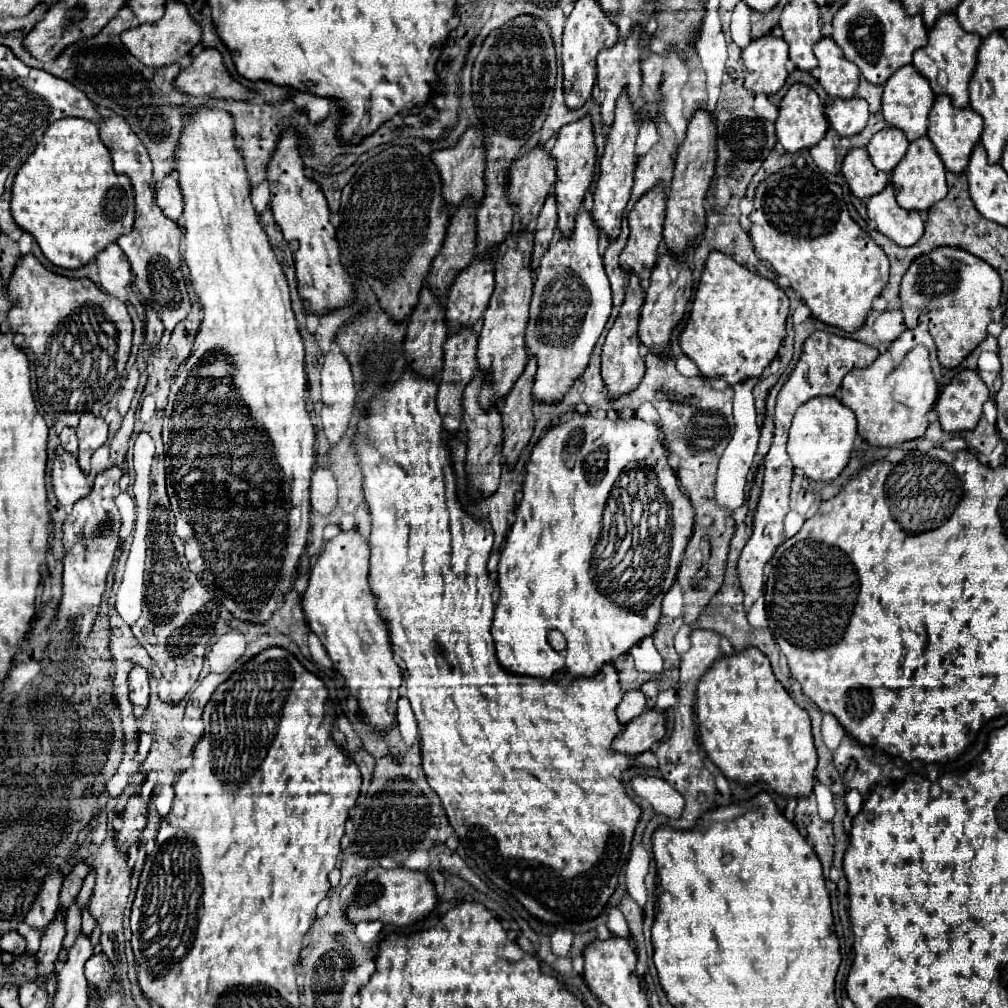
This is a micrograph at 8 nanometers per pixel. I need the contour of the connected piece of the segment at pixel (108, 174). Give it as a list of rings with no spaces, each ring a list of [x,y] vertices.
[[[70,117],[44,133],[42,143],[34,149],[28,161],[20,167],[12,187],[12,215],[14,221],[38,241],[46,259],[62,269],[78,269],[114,243],[118,237],[128,235],[134,225],[134,187],[126,175],[118,175],[112,169],[110,149],[98,139],[98,125],[86,119]]]

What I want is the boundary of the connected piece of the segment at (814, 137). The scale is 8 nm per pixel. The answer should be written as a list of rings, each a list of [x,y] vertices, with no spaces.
[[[794,83],[780,101],[780,115],[776,119],[778,141],[788,153],[796,153],[800,149],[810,149],[812,145],[816,145],[826,135],[826,131],[828,131],[828,119],[824,115],[822,99],[812,87],[804,83]]]

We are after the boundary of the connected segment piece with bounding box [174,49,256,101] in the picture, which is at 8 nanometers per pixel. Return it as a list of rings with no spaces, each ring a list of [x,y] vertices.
[[[204,49],[200,55],[196,55],[192,65],[188,69],[182,69],[174,83],[180,91],[194,97],[210,95],[218,99],[236,99],[236,101],[250,101],[256,97],[252,89],[232,79],[228,69],[224,67],[218,49]]]

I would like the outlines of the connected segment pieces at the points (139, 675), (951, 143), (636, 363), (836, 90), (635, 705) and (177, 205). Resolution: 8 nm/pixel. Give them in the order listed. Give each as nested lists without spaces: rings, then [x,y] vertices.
[[[134,665],[134,669],[128,675],[128,683],[130,683],[132,705],[146,709],[146,705],[148,705],[148,673],[146,673],[146,669],[140,665]]]
[[[936,95],[934,105],[930,109],[928,115],[928,137],[934,143],[936,151],[940,153],[946,169],[960,173],[966,169],[972,147],[980,141],[980,133],[982,133],[982,117],[972,109],[972,107],[954,107],[952,99],[948,95]]]
[[[630,273],[628,275],[628,287],[626,287],[626,297],[620,309],[620,315],[616,317],[612,329],[606,335],[606,341],[602,345],[602,379],[608,387],[608,397],[618,397],[622,393],[630,393],[642,379],[644,375],[644,359],[640,355],[640,339],[638,339],[638,319],[640,319],[640,309],[644,303],[644,289],[640,285],[640,279]]]
[[[822,37],[814,45],[814,55],[818,59],[818,81],[824,91],[830,97],[854,97],[860,81],[860,69],[842,55],[842,49],[834,43],[834,39]]]
[[[626,691],[620,705],[616,707],[616,715],[618,715],[618,721],[622,721],[622,725],[626,725],[628,721],[632,721],[644,711],[646,711],[646,701],[642,691]]]
[[[168,175],[162,183],[158,183],[156,203],[160,205],[164,215],[170,217],[172,221],[178,221],[182,217],[182,193],[176,175]]]

